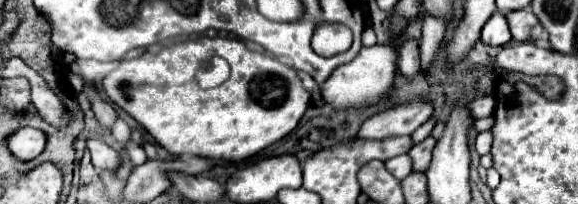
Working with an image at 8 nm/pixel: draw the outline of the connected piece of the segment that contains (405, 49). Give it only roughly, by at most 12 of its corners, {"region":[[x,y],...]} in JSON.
{"region":[[415,41],[399,45],[399,73],[411,81],[419,73]]}

